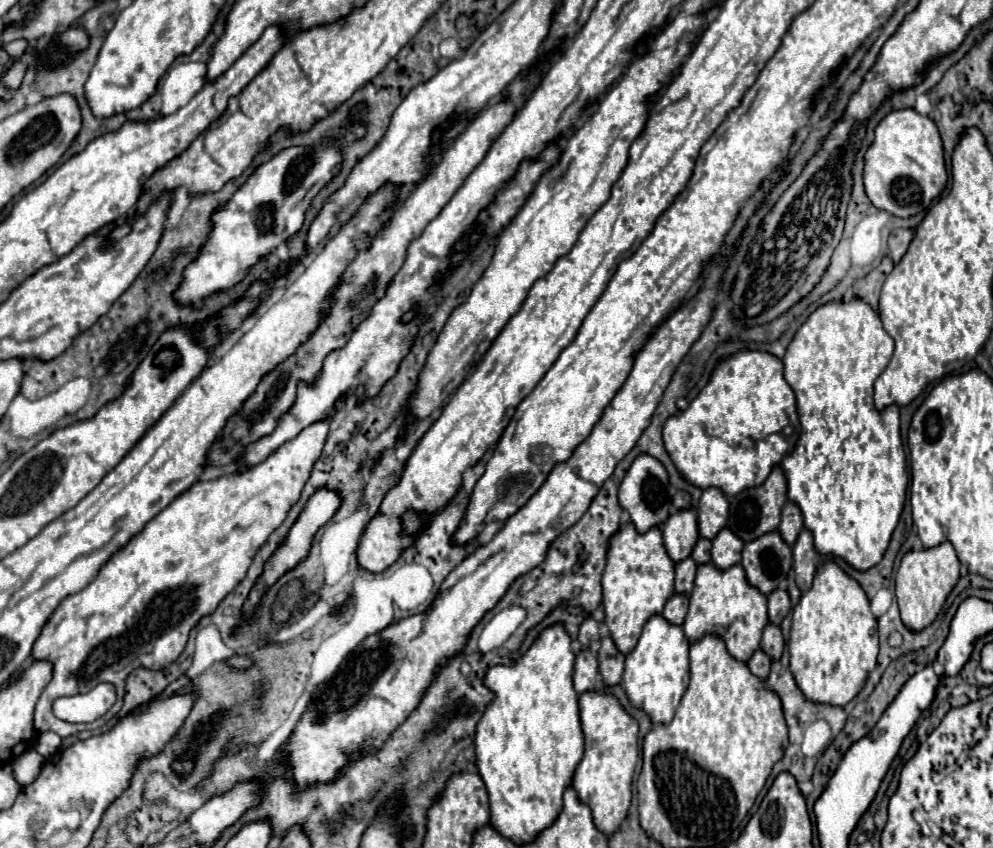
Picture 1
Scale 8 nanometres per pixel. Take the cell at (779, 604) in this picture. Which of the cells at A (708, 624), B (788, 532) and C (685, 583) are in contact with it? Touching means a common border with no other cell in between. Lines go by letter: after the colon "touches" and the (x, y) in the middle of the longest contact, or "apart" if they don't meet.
A: touches (767, 608)
B: apart
C: apart

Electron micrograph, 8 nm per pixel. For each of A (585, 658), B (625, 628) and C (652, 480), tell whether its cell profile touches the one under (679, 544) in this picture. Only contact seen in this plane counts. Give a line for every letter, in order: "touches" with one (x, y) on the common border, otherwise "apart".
A: apart
B: touches (664, 546)
C: touches (667, 517)

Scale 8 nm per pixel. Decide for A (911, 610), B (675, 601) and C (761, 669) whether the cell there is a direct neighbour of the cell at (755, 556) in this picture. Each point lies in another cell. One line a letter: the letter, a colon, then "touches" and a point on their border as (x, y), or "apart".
A: apart
B: apart
C: apart

